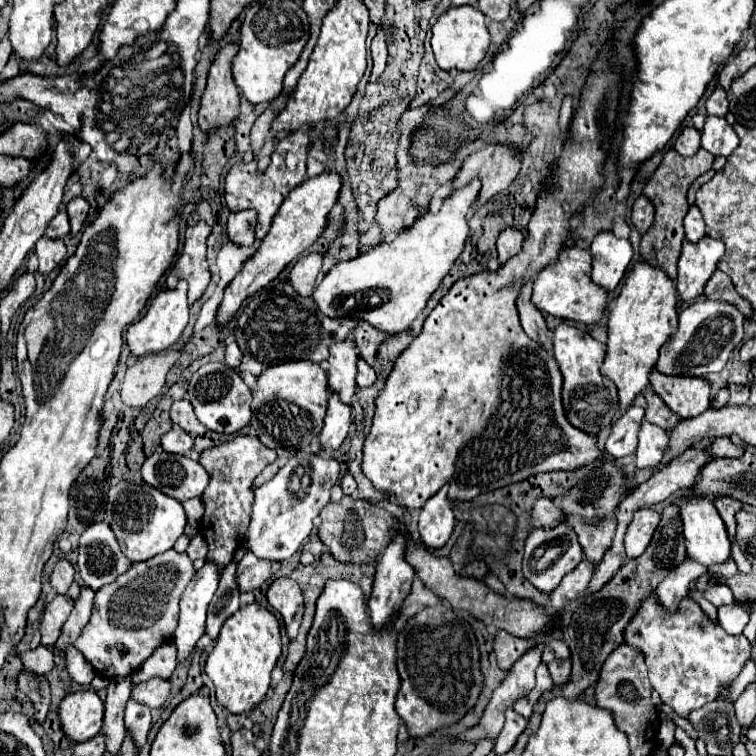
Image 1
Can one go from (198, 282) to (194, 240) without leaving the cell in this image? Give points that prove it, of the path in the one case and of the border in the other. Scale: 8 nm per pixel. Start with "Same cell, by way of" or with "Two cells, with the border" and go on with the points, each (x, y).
Same cell, by way of (197, 261)

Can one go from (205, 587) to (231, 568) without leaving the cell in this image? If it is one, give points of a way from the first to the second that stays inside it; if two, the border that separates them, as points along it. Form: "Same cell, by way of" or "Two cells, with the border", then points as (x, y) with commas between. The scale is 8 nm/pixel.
Two cells, with the border (204, 634), (208, 608), (215, 596), (215, 591), (218, 589), (222, 568)

